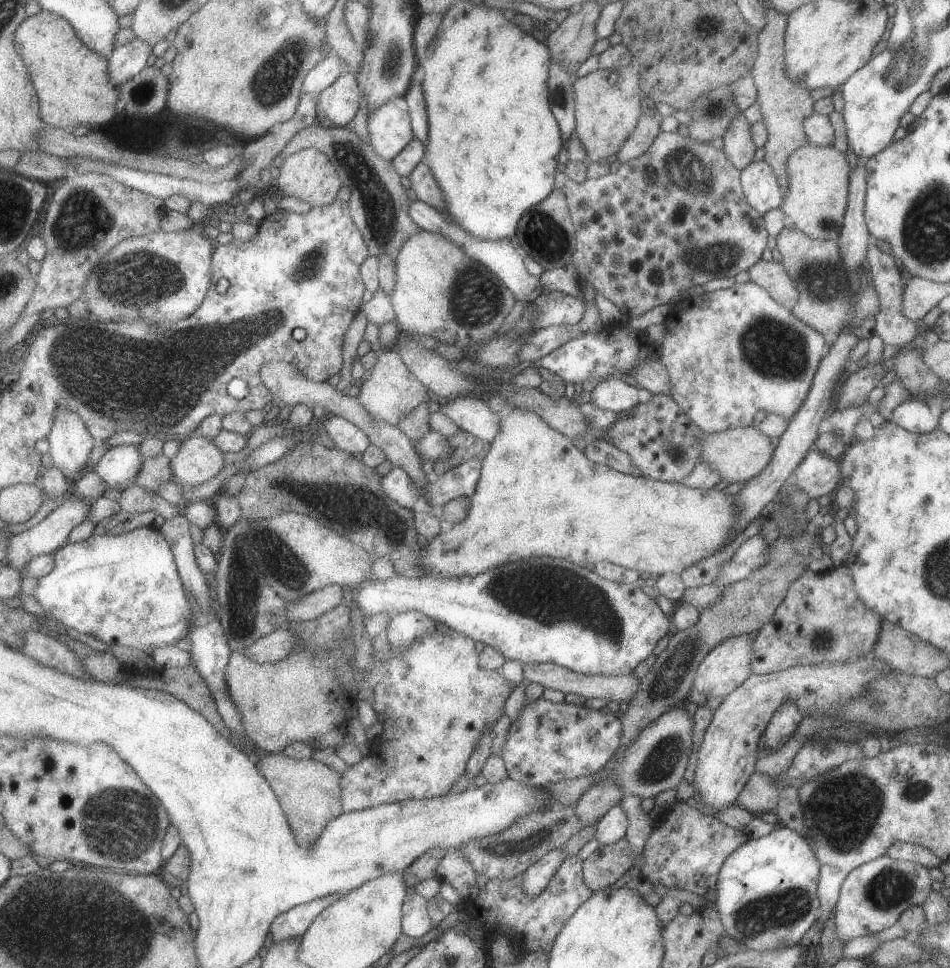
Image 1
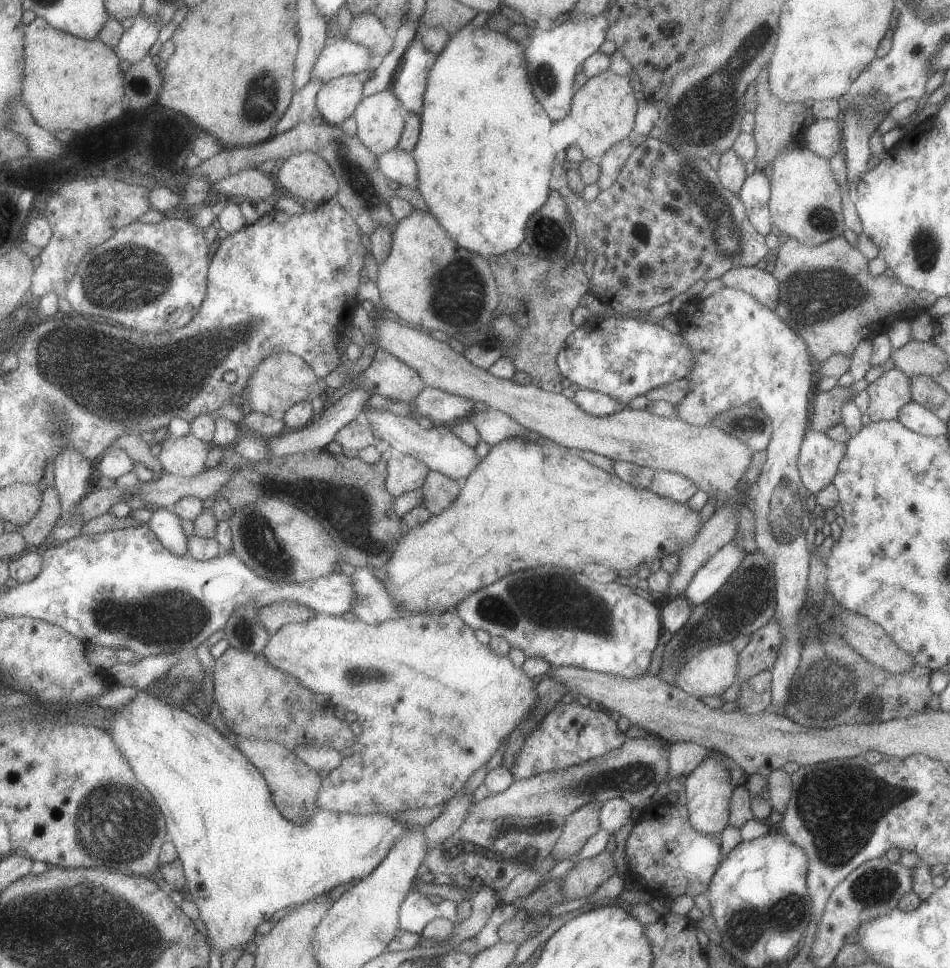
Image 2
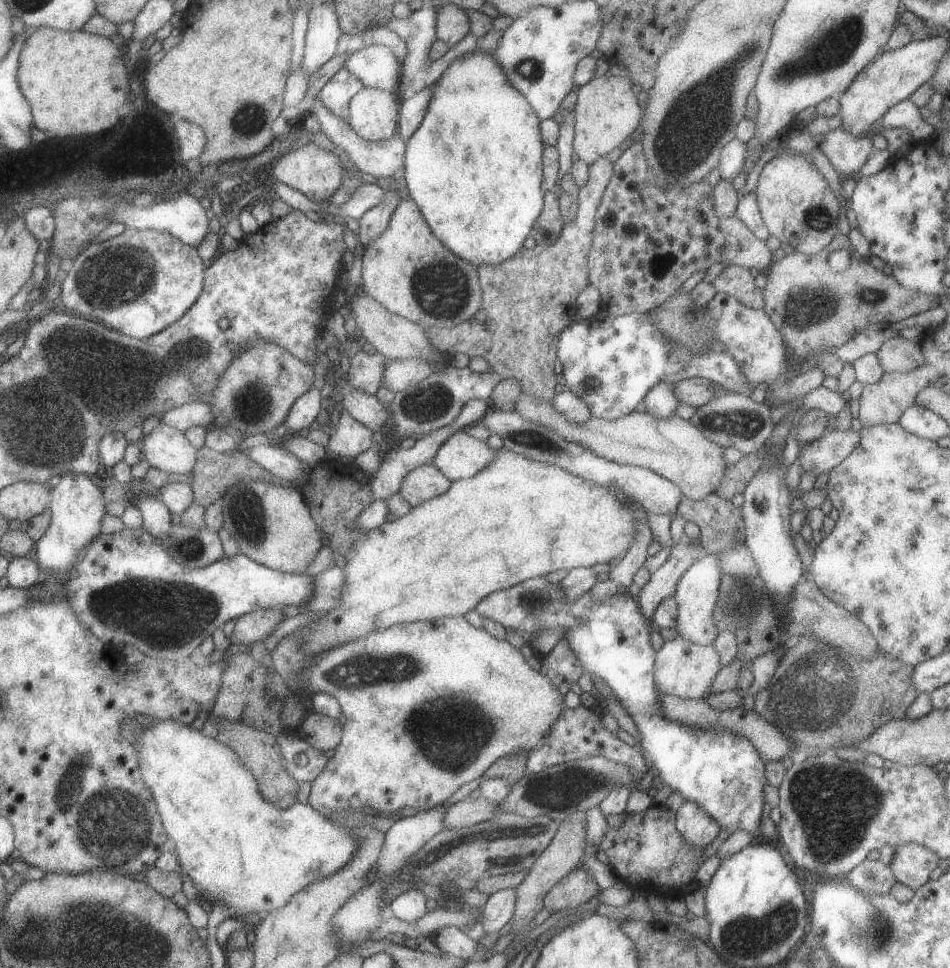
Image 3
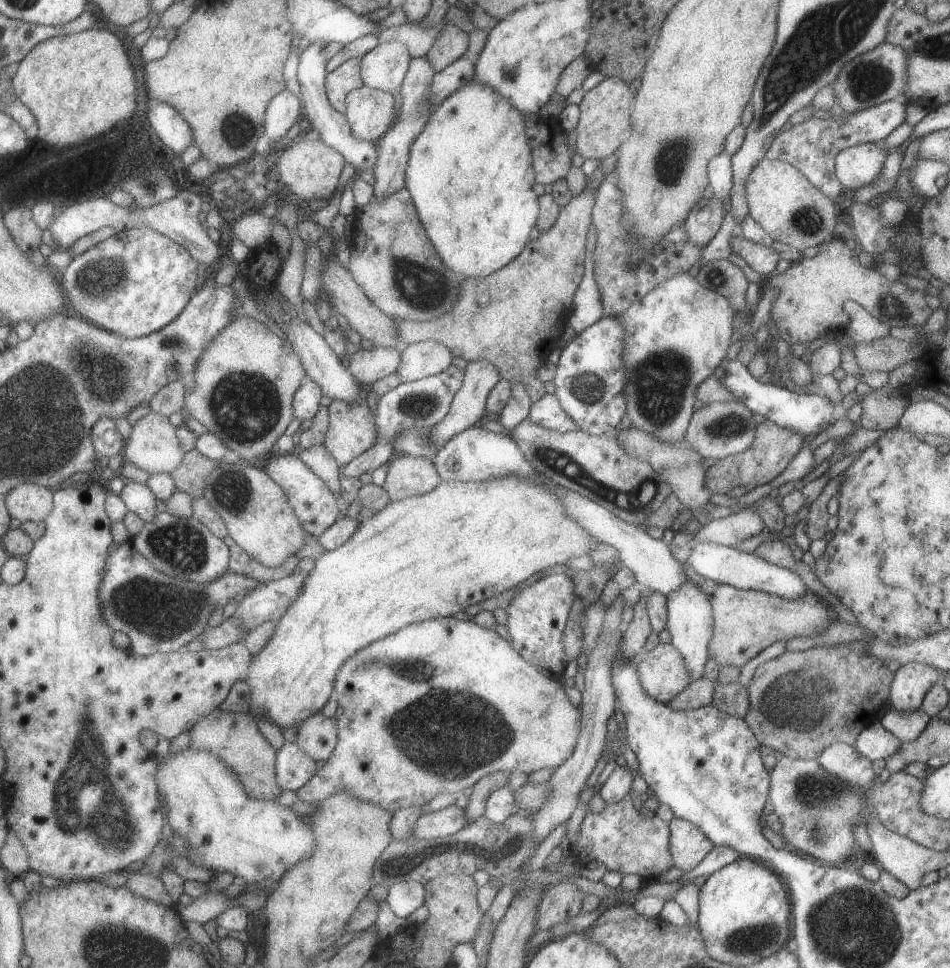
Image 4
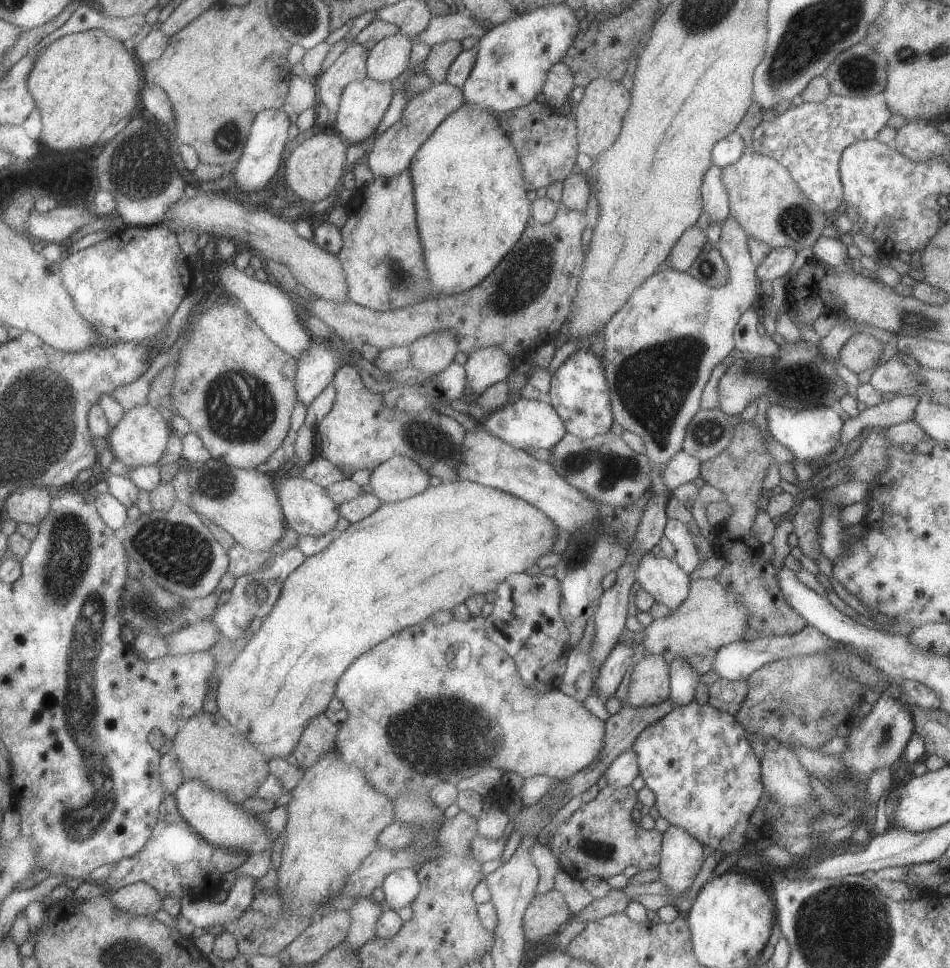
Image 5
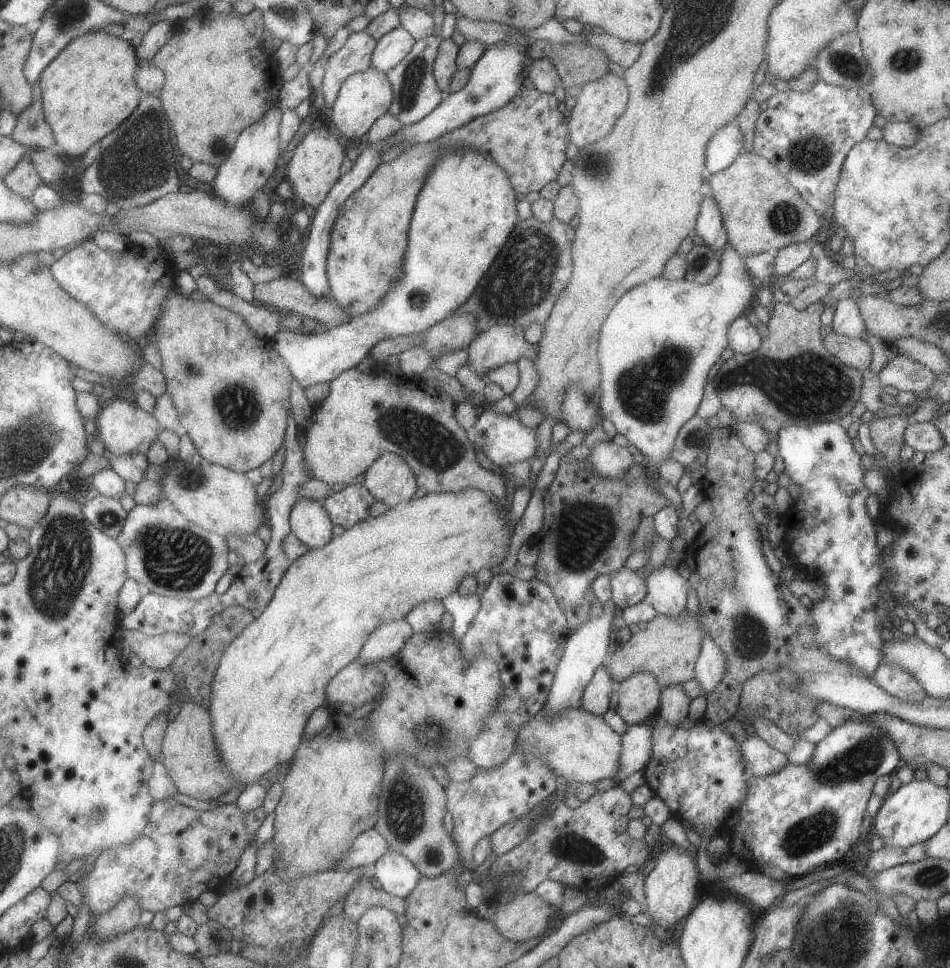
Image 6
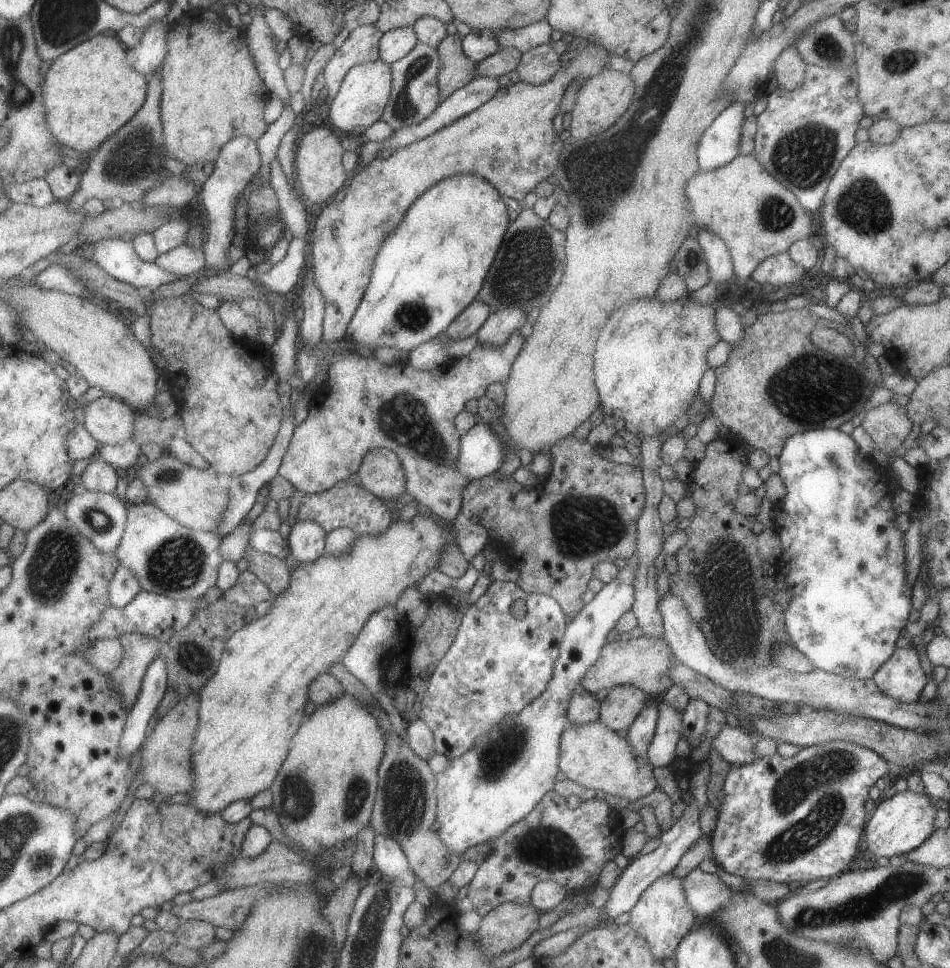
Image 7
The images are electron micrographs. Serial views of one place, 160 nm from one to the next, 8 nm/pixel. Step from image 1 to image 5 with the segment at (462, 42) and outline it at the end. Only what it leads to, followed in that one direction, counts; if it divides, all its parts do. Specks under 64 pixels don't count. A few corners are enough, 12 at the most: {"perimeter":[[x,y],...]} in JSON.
{"perimeter":[[463,103],[408,166],[434,296],[485,278],[530,215],[491,109]]}

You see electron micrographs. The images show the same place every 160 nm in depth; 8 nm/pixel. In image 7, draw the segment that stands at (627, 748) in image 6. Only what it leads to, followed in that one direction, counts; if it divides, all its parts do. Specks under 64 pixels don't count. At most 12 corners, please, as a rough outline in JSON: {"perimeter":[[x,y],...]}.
{"perimeter":[[650,698],[629,725],[624,740],[635,757],[646,759],[657,720]]}

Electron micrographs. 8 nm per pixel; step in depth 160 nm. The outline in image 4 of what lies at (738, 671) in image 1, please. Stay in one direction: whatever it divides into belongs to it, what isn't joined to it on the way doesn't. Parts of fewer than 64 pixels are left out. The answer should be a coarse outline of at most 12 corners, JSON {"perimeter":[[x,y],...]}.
{"perimeter":[[670,642],[644,651],[645,692],[666,705],[693,681]]}

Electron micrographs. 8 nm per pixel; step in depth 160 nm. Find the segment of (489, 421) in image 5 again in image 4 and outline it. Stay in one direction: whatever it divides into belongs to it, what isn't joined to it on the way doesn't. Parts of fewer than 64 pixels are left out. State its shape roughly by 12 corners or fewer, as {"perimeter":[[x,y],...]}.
{"perimeter":[[553,393],[531,403],[525,419],[560,433],[580,429]]}

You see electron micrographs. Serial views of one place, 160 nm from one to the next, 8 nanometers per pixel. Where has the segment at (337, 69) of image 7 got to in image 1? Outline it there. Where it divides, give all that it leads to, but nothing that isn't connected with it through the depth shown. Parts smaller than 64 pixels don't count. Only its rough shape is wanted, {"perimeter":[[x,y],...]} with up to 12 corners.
{"perimeter":[[351,72],[315,98],[335,127],[347,127],[362,98]]}

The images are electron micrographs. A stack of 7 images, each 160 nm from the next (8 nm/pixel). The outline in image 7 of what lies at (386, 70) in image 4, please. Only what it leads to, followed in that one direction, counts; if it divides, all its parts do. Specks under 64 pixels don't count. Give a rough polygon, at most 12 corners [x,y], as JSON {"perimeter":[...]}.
{"perimeter":[[411,27],[384,32],[378,58],[390,65],[418,43]]}

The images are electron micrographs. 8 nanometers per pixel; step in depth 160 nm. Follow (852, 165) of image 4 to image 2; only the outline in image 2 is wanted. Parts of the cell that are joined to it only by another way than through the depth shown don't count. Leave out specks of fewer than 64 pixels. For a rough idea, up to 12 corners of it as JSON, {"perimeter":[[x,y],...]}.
{"perimeter":[[816,119],[804,146],[827,160],[841,150],[839,121]]}

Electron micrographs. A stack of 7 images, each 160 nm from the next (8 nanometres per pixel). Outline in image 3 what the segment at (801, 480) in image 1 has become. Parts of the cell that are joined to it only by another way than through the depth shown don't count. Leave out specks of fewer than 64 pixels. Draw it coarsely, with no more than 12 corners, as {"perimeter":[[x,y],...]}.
{"perimeter":[[831,430],[800,448],[804,472],[830,472],[857,446],[859,431]]}

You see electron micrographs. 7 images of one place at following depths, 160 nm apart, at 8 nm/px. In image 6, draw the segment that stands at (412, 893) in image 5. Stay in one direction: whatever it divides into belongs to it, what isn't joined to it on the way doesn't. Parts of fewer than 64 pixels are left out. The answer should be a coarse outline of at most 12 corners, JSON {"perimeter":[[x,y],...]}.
{"perimeter":[[390,849],[373,866],[388,896],[405,899],[420,873]]}

